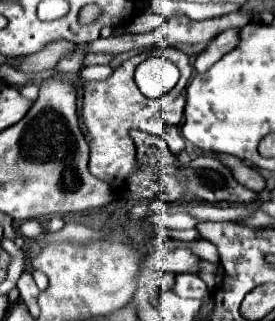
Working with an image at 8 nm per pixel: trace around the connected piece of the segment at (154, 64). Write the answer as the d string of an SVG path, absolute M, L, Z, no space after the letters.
M150 57L136 67L134 81L146 97L162 97L176 85L176 65L162 57Z

